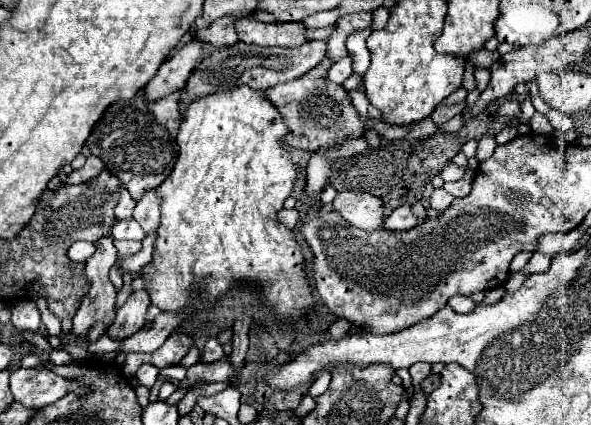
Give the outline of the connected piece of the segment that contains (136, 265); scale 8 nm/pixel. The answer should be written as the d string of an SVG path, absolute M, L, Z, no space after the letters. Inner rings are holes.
M151 231L151 233L147 233L147 237L141 241L141 243L143 243L143 247L141 247L141 251L139 251L139 253L119 257L119 259L117 259L117 265L119 265L121 273L131 273L131 275L141 273L141 271L143 271L143 267L145 267L145 265L149 265L149 263L151 263L151 259L153 259L155 239L157 239L157 237L155 237L155 231Z

